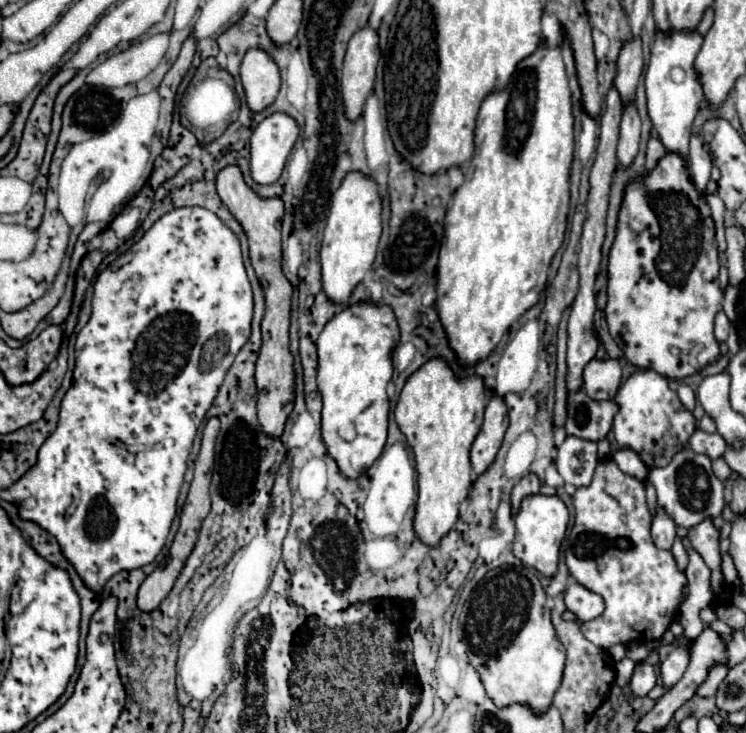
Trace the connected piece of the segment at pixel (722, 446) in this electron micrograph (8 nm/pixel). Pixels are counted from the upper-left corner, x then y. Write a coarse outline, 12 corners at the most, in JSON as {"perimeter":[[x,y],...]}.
{"perimeter":[[694,430],[688,440],[694,452],[716,460],[726,450],[720,434]]}

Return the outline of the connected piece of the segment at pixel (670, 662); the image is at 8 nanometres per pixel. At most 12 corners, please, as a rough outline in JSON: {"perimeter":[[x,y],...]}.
{"perimeter":[[676,646],[662,664],[662,680],[672,688],[684,676],[686,646]]}

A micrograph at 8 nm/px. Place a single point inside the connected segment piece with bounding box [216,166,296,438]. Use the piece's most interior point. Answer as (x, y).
(260, 217)

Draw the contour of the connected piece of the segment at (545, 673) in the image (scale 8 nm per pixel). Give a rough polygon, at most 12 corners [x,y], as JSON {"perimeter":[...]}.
{"perimeter":[[534,570],[470,596],[466,656],[498,706],[544,712],[564,644]]}

